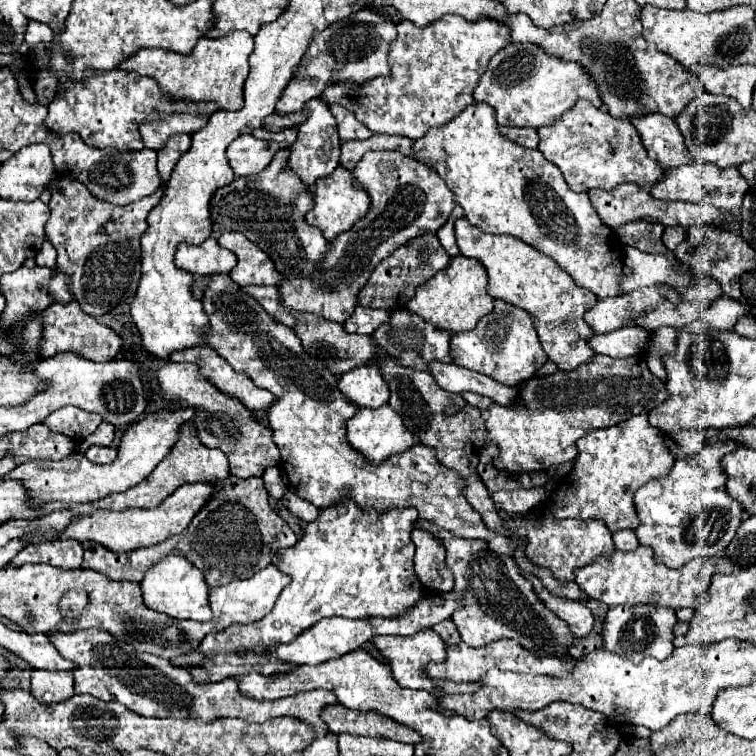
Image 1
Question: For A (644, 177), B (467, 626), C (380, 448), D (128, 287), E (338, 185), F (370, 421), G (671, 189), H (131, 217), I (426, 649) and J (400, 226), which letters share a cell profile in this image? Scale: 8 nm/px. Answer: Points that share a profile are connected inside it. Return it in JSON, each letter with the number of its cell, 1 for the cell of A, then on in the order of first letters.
{"A":1,"B":2,"C":3,"D":4,"E":5,"F":3,"G":6,"H":4,"I":7,"J":8}

